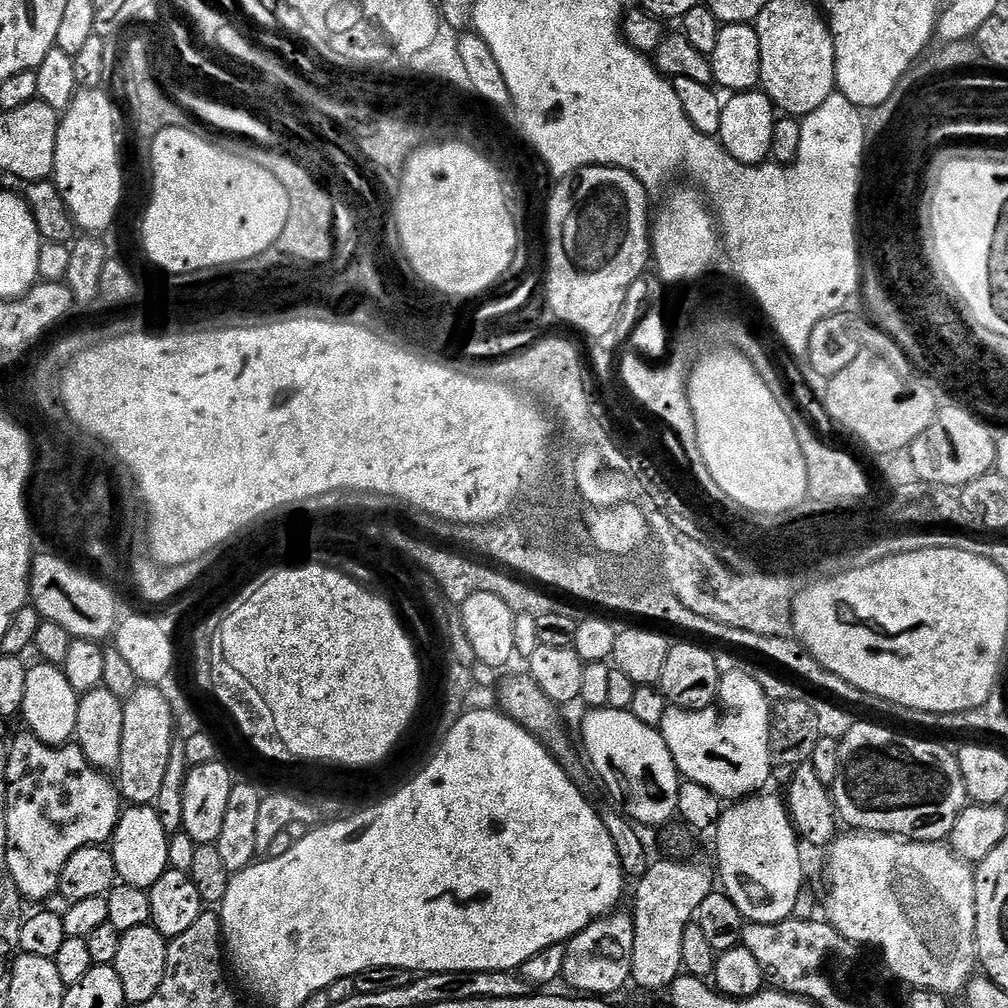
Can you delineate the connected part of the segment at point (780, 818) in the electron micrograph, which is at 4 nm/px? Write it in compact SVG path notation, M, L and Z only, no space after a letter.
M753 794L729 803L721 811L716 835L718 880L745 921L754 924L777 924L789 919L804 888L804 864L800 861L801 841L783 799Z

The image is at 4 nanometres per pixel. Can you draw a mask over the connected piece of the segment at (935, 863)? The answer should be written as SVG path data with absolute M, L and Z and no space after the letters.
M848 830L837 835L832 841L828 852L828 893L824 896L824 912L829 924L837 928L840 933L853 940L855 944L867 946L875 950L882 957L883 963L904 984L913 984L911 987L926 992L938 992L942 996L953 997L954 992L963 993L967 989L968 981L972 979L978 968L976 954L976 873L973 865L963 860L958 853L952 851L947 843L935 840L907 840L905 836L891 836L885 832L862 832Z

